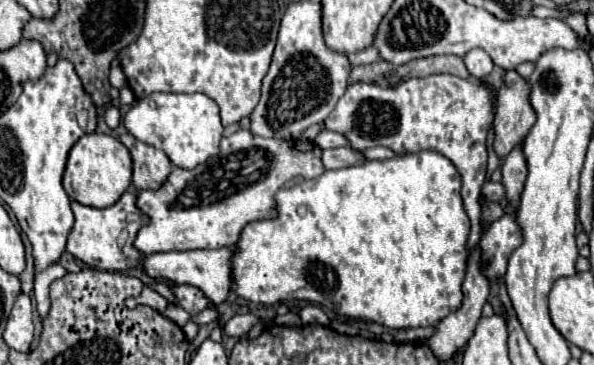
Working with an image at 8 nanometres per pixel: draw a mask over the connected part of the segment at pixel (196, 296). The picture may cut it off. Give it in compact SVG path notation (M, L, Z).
M170 284L172 294L176 296L176 302L190 314L196 316L198 312L202 312L204 308L212 306L210 298L204 296L204 292L196 286L184 286L184 284Z

